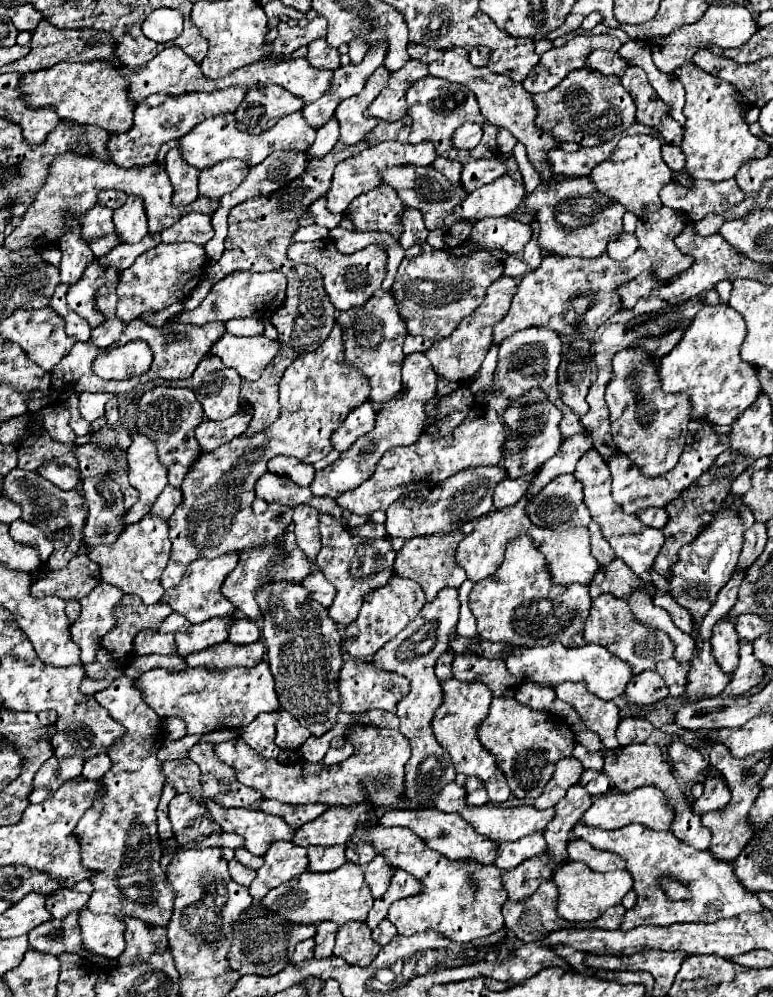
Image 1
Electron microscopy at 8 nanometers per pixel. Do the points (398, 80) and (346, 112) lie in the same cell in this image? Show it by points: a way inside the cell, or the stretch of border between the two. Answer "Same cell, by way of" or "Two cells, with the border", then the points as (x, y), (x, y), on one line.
Two cells, with the border (380, 120), (368, 116), (366, 112), (371, 103), (377, 98), (377, 95), (381, 93), (383, 87), (387, 85), (390, 72)

